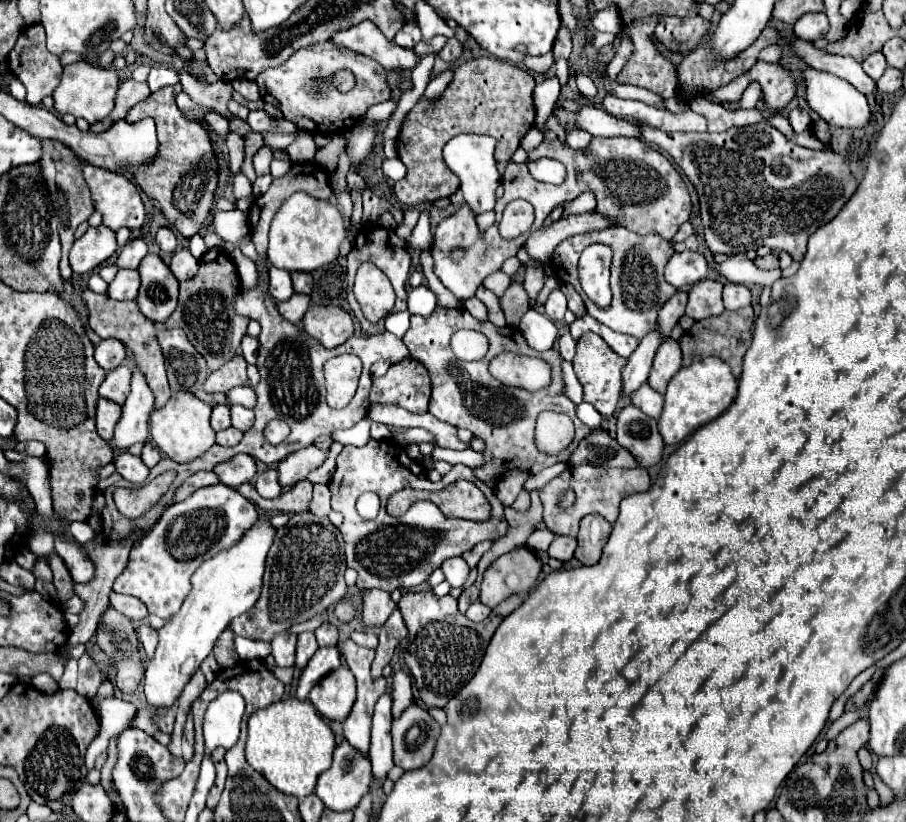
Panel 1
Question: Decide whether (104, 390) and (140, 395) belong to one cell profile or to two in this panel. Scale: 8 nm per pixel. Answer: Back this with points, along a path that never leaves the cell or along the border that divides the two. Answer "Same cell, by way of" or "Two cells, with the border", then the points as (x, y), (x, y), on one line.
Two cells, with the border (122, 404), (125, 404), (125, 401), (129, 396), (130, 384), (132, 379), (131, 368), (129, 367), (129, 364), (125, 363)

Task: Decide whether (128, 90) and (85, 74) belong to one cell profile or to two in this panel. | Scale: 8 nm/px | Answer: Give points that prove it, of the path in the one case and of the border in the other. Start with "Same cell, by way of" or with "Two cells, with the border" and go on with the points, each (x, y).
Two cells, with the border (91, 125), (97, 123), (97, 121), (102, 121), (111, 114), (111, 111), (115, 108), (120, 82)

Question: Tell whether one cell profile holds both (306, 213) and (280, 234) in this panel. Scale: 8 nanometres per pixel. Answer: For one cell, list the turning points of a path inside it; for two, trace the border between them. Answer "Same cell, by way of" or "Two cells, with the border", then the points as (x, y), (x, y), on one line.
Same cell, by way of (282, 222)

